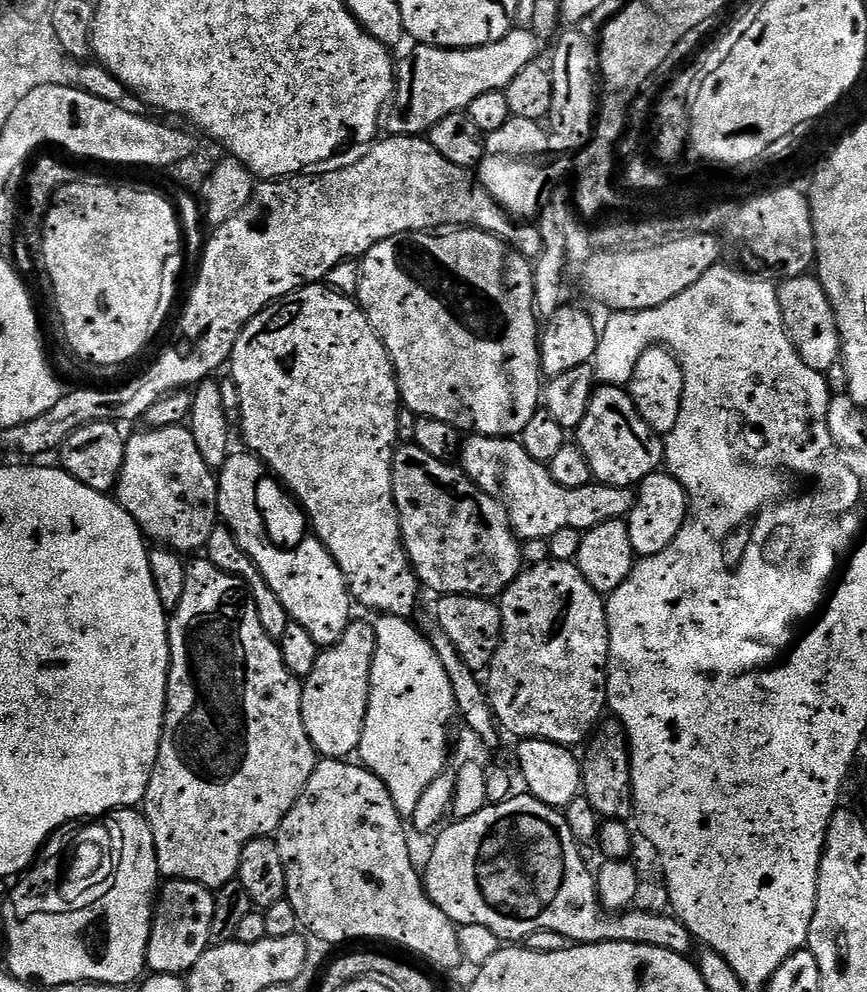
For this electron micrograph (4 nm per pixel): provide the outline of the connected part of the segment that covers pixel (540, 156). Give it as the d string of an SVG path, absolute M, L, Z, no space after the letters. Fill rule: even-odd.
M513 116L502 130L487 133L484 141L484 156L478 165L479 183L505 212L516 218L532 218L538 208L543 204L544 208L546 204L546 193L550 188L549 133L540 127L535 120Z

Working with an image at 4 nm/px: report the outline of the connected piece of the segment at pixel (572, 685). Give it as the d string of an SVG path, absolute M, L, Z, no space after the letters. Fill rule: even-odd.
M549 558L541 564L533 564L525 567L516 577L513 584L504 589L498 600L500 617L502 618L502 630L500 631L500 645L494 654L492 663L486 669L486 691L488 701L492 707L492 713L496 715L496 723L505 733L523 738L525 740L545 740L565 746L583 745L593 735L594 729L600 724L608 706L608 655L610 654L610 634L608 633L608 609L606 600L601 593L586 582L586 578L580 573L573 561L558 561Z

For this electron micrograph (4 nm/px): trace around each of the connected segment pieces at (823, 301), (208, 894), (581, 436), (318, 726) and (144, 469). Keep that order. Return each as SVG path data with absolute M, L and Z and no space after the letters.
M805 274L798 278L790 278L779 285L780 309L788 337L794 342L802 362L810 366L810 370L831 373L831 368L841 363L842 349L840 331L836 315L832 309L830 298L815 275Z
M165 879L159 885L152 913L147 971L162 976L187 974L212 944L215 905L213 889L189 880Z
M600 386L592 394L592 401L586 410L586 418L582 418L579 428L574 432L575 443L580 445L582 454L586 454L586 462L590 466L593 477L601 484L609 484L615 488L632 488L657 471L664 464L664 440L638 414L638 406L632 401L631 391L620 386Z
M349 623L342 638L338 638L338 642L321 651L318 662L314 662L314 670L302 680L302 722L306 726L306 734L317 753L329 760L343 760L359 749L362 726L366 722L370 698L370 666L374 662L376 649L376 629L371 623L356 623Z
M187 426L147 428L127 437L115 499L138 522L149 541L173 552L189 554L207 549L210 530L218 523L218 476L198 454L192 429Z

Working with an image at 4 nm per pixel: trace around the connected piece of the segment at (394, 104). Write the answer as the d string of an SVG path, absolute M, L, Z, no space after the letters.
M513 27L498 42L478 46L477 48L433 48L431 46L413 47L413 52L396 64L396 89L392 99L388 101L382 113L382 128L388 136L423 137L434 122L442 122L446 114L463 112L478 98L478 94L490 94L503 90L510 82L514 82L514 74L522 70L522 66L533 63L540 52L540 44L536 41L535 31Z

